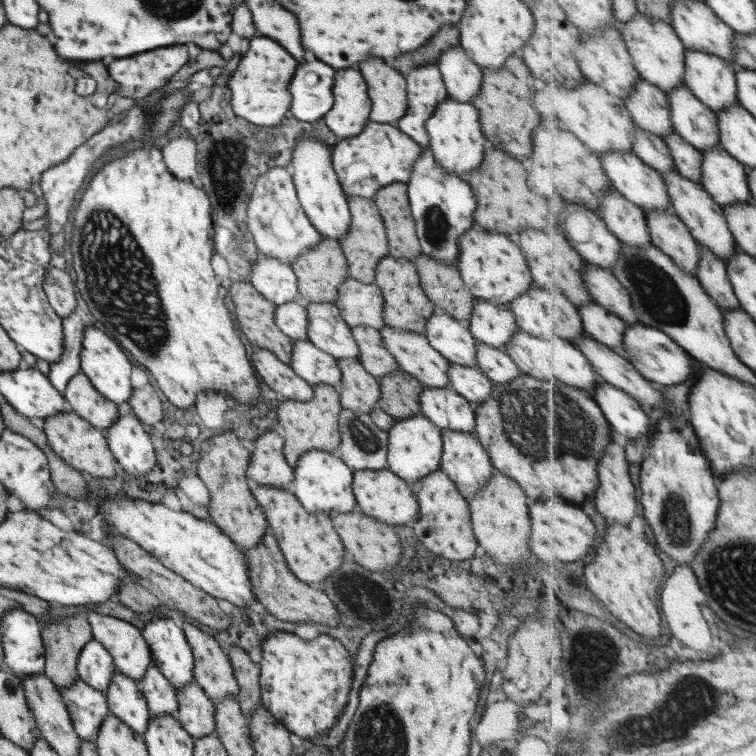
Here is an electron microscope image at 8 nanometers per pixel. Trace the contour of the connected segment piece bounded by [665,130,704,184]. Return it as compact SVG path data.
M675 130L669 132L665 142L671 149L676 168L687 178L702 184L703 182L703 152L697 150L691 143L687 143Z

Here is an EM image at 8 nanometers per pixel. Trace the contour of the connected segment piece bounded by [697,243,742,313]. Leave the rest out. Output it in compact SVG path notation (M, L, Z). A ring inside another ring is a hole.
M699 243L699 248L702 251L702 261L699 262L697 277L707 294L712 296L724 313L742 306L730 281L726 261L703 244Z

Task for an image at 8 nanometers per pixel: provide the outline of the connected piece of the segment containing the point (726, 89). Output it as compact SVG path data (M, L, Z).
M701 50L685 52L685 84L716 113L738 104L738 66L717 54Z

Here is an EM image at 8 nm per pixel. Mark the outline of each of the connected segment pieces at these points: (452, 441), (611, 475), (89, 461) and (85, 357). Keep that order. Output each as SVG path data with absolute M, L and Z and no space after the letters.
M441 429L440 435L442 446L438 470L447 475L459 494L468 501L493 474L489 455L474 433Z
M612 442L603 454L603 464L599 466L599 488L595 494L596 506L607 522L629 524L637 510L637 490L631 482L629 459L625 448Z
M63 412L43 421L42 431L49 447L72 469L104 479L113 474L116 460L108 449L103 432L92 427L87 421L83 421L83 418L79 418L73 412Z
M90 324L83 330L79 352L81 373L89 380L93 388L116 406L126 402L131 396L131 364L125 358L121 348L105 333L95 330Z

